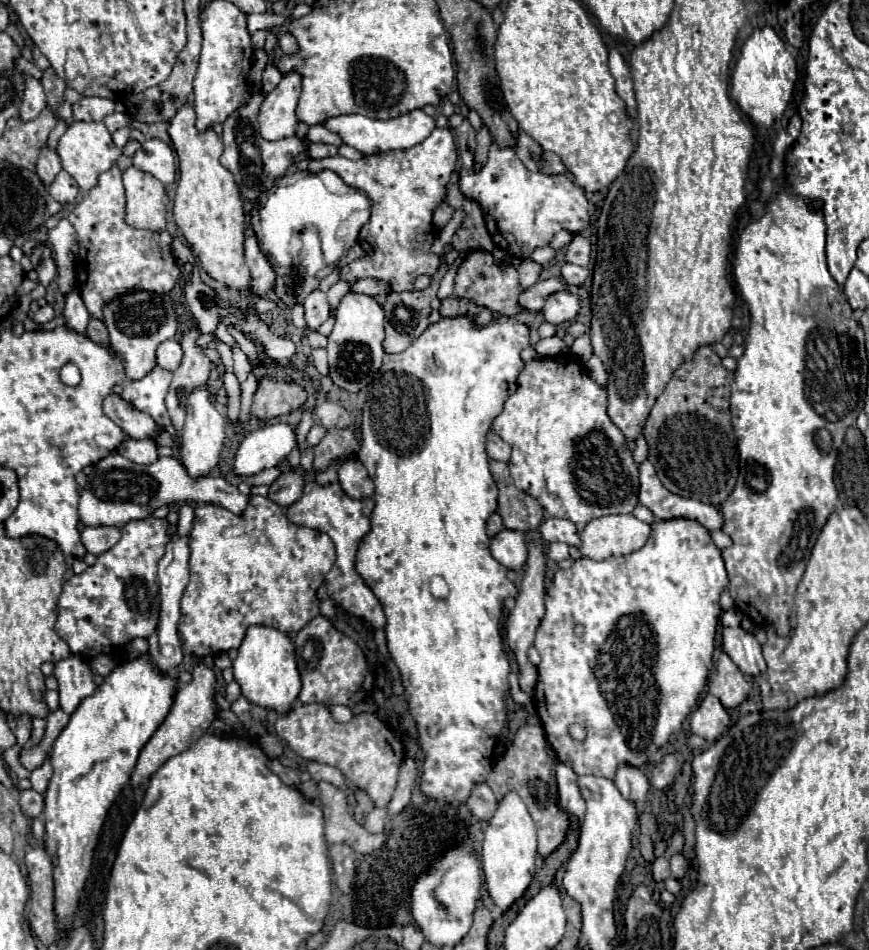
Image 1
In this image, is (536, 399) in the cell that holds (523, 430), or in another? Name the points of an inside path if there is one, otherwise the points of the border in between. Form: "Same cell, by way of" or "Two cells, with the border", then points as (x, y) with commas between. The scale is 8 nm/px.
Same cell, by way of (522, 419)

